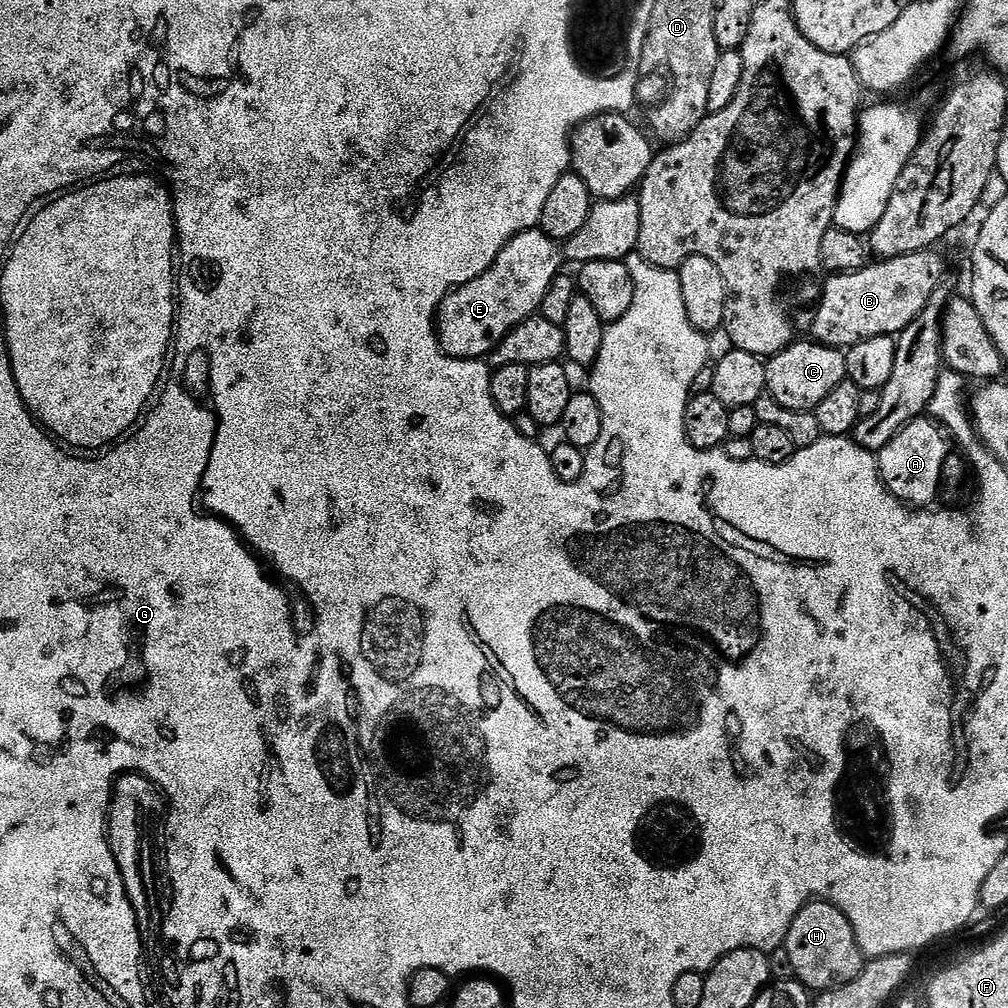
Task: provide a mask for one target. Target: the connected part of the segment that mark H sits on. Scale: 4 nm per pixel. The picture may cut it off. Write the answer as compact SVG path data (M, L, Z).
M812 900L802 910L798 910L788 927L784 949L790 954L795 979L817 993L850 983L852 979L858 978L866 963L864 952L858 946L858 938L854 934L854 926L850 926L842 910L827 900Z

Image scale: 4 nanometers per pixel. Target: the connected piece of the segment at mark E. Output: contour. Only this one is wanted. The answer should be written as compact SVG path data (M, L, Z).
M539 230L520 232L497 254L491 266L482 274L478 274L478 278L474 278L470 282L460 285L459 288L455 288L453 292L449 292L447 298L436 309L436 341L440 343L441 350L447 356L454 357L455 360L478 360L491 357L492 351L498 346L498 342L502 342L502 338L506 338L506 334L510 334L510 330L514 330L514 326L526 322L530 317L539 313L540 307L542 306L542 298L546 298L546 290L550 290L550 282L554 282L554 278L561 275L563 269L560 268L564 264L564 256L560 253L560 248L561 245L557 241L547 239L544 233Z

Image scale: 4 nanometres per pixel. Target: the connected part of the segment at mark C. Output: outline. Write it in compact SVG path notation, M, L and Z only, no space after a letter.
M811 339L794 342L777 356L767 357L764 369L766 370L767 395L774 398L786 410L799 412L815 412L818 402L834 390L843 380L848 379L846 370L846 355L839 348L827 348L825 344L817 344Z

